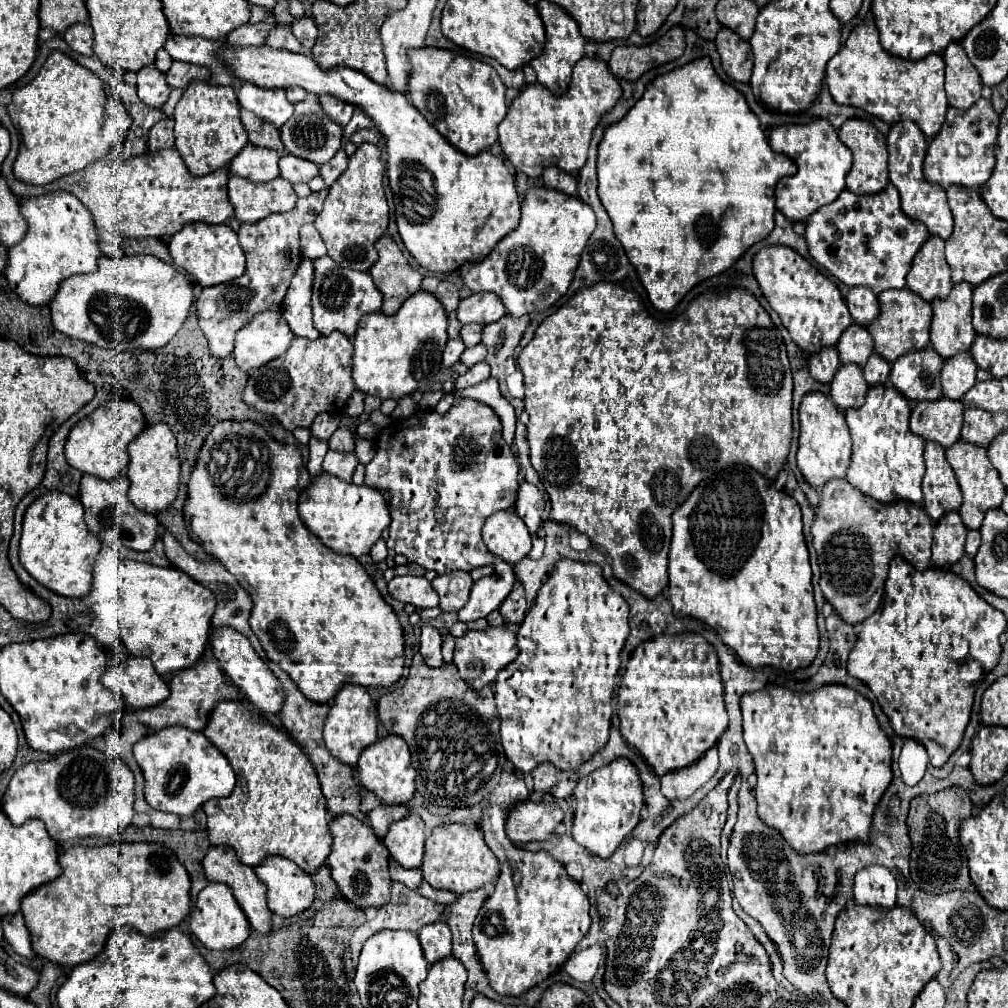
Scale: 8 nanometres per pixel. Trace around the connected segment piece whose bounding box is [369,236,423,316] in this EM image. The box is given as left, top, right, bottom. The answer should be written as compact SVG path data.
M391 236L379 238L375 250L379 254L379 260L373 264L369 274L383 294L381 312L393 316L411 294L421 290L423 276L407 264L405 256Z

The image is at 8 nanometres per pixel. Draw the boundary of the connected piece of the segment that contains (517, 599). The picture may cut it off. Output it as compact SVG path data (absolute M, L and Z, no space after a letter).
M517 584L517 588L513 588L513 592L505 598L499 612L505 618L505 624L509 624L509 626L517 626L523 622L523 618L527 614L527 600L525 600L525 592L523 592L521 584Z

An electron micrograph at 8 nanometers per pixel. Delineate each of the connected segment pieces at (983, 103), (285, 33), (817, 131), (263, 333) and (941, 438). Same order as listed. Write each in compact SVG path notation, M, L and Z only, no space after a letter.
M979 98L969 110L949 108L943 128L929 142L923 166L925 178L943 188L957 184L979 192L981 186L989 180L995 166L993 146L997 138L997 126L999 126L999 114L993 110L987 98Z
M277 26L275 30L271 30L271 32L269 32L269 38L267 38L267 42L265 42L265 46L289 50L289 52L305 52L303 44L293 36L291 26Z
M813 118L807 124L777 126L769 134L769 144L775 152L787 154L797 164L797 174L781 178L775 186L775 198L779 212L791 222L805 222L809 214L825 204L831 204L845 188L845 174L851 168L851 150L841 144L837 130L829 120Z
M259 312L235 336L235 362L243 372L261 368L263 364L285 354L295 334L281 316L281 312Z
M939 398L939 402L917 402L911 412L911 430L925 440L949 448L961 436L963 402Z

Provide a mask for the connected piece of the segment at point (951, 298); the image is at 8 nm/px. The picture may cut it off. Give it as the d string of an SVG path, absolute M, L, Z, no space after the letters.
M959 282L953 284L947 298L931 302L931 346L943 358L951 358L957 352L967 352L977 336L971 324L971 296L973 286Z

